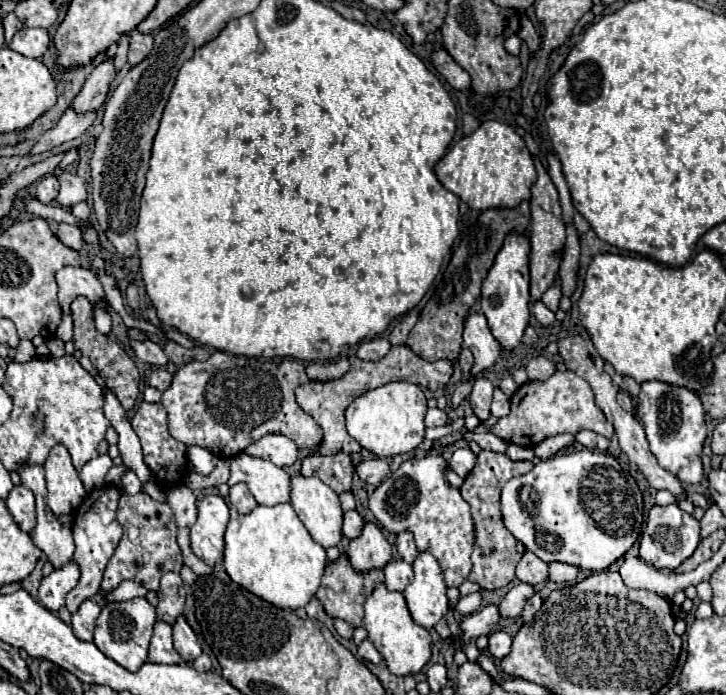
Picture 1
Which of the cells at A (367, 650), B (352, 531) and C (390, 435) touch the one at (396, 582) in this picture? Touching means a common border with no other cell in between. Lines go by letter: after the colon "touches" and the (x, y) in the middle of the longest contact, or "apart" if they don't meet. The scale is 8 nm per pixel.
A: apart
B: apart
C: apart

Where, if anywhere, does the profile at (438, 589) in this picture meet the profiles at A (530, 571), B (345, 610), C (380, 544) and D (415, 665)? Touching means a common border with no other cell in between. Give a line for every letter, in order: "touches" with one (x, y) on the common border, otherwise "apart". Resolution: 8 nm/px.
A: apart
B: apart
C: apart
D: touches (410, 614)

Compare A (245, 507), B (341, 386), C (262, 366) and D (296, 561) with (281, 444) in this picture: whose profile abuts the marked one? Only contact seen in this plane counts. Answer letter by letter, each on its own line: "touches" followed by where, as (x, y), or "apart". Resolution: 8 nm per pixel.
A: apart
B: apart
C: touches (276, 433)
D: apart

